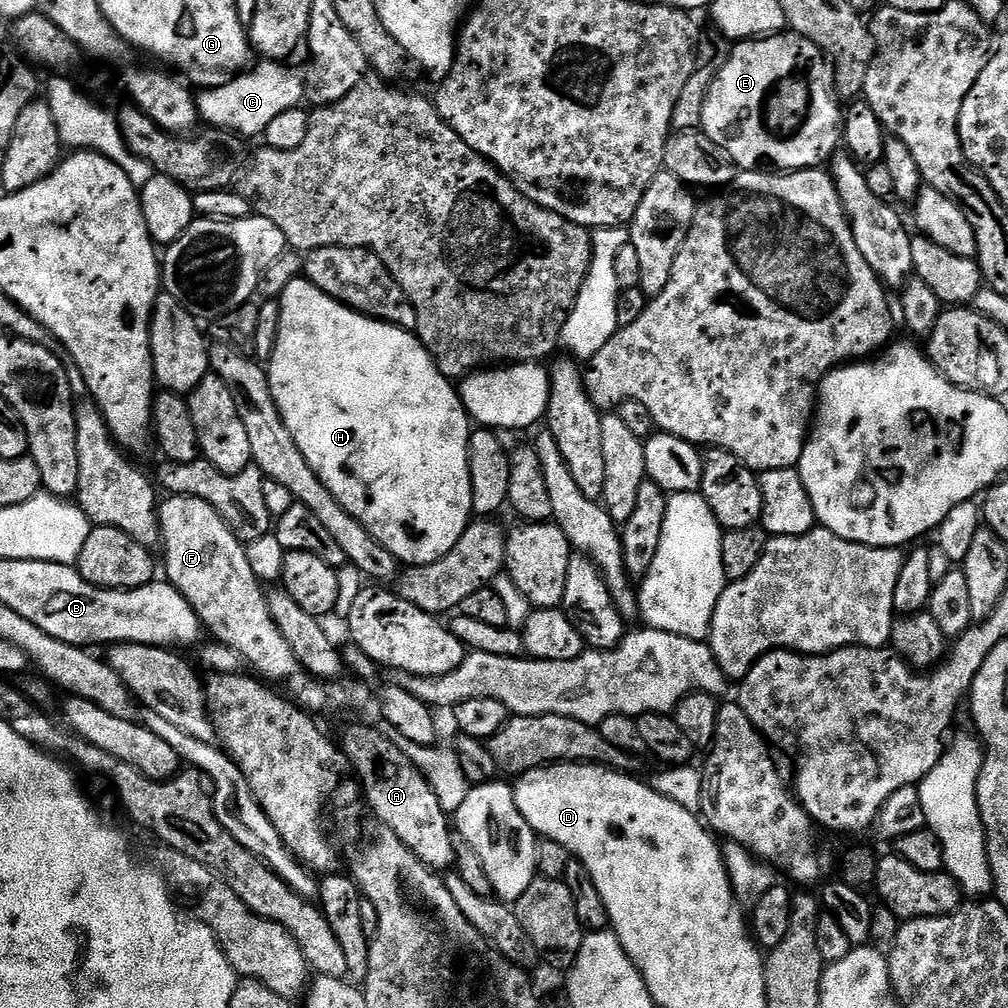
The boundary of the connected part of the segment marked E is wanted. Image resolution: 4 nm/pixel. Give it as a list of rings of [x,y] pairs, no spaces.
[[[777,34],[775,36],[765,36],[759,40],[746,40],[737,43],[733,48],[736,49],[729,54],[728,61],[720,68],[720,73],[717,71],[713,75],[712,84],[708,88],[702,118],[698,121],[702,131],[711,140],[718,142],[718,146],[722,146],[722,150],[726,150],[726,154],[730,154],[730,158],[736,163],[737,169],[740,170],[756,170],[761,166],[771,166],[776,170],[803,170],[827,165],[832,157],[837,155],[838,149],[841,147],[844,139],[843,126],[846,115],[845,109],[836,95],[836,74],[829,57],[822,54],[821,49],[817,48],[814,42],[810,42],[804,36],[795,34]]]

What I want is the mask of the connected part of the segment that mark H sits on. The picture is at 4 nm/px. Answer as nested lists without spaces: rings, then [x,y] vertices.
[[[297,282],[286,286],[286,290],[278,299],[280,301],[278,342],[274,346],[271,360],[267,361],[266,371],[276,408],[282,414],[286,430],[290,430],[294,442],[298,442],[298,450],[302,450],[306,462],[310,462],[314,474],[324,483],[326,490],[330,490],[330,494],[338,498],[342,507],[351,516],[358,518],[358,522],[362,522],[362,526],[366,526],[369,534],[382,546],[386,546],[386,550],[390,550],[390,554],[394,554],[401,565],[438,562],[438,558],[454,550],[454,546],[460,541],[474,516],[468,465],[468,438],[474,428],[468,412],[464,409],[464,403],[460,401],[457,385],[440,373],[438,366],[432,361],[432,355],[424,349],[419,336],[407,328],[397,328],[395,324],[385,324],[383,320],[373,320],[371,316],[364,316],[353,308],[347,308],[322,290],[315,288],[311,282]]]

